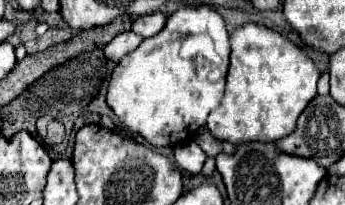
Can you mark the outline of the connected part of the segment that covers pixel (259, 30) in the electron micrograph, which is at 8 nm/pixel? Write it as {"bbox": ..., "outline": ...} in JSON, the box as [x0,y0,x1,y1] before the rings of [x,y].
{"bbox":[206,23,320,145],"outline":[[[254,23],[236,29],[230,35],[230,45],[232,45],[232,53],[230,53],[230,69],[226,77],[224,99],[222,105],[208,115],[208,125],[206,125],[208,131],[216,139],[228,141],[232,145],[244,145],[244,141],[278,141],[280,137],[286,137],[288,133],[292,133],[292,129],[296,129],[296,121],[300,113],[316,97],[316,81],[320,73],[314,61],[308,59],[308,55],[286,37],[278,35],[268,27]]]}

